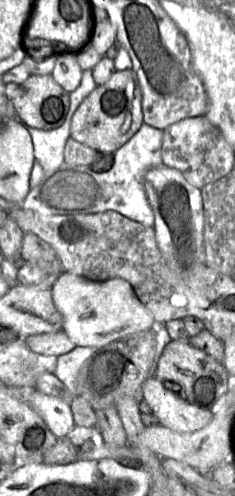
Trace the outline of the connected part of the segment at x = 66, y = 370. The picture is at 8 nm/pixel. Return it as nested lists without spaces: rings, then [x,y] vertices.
[[[76,346],[69,353],[57,357],[54,375],[63,383],[73,397],[79,396],[77,378],[82,365],[99,349]]]

